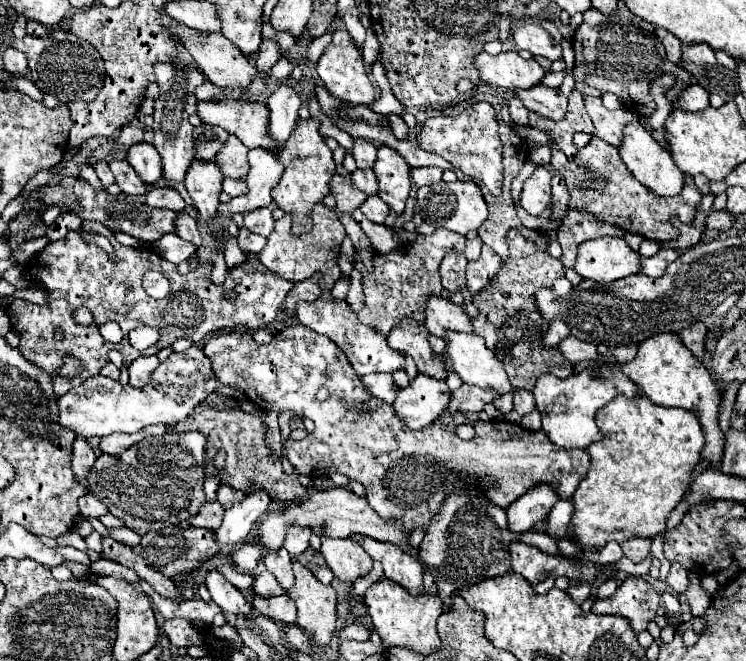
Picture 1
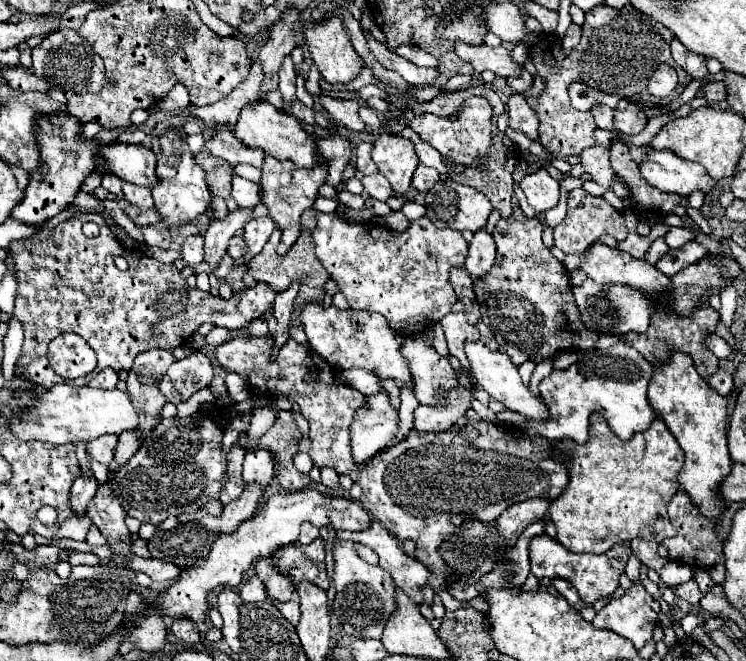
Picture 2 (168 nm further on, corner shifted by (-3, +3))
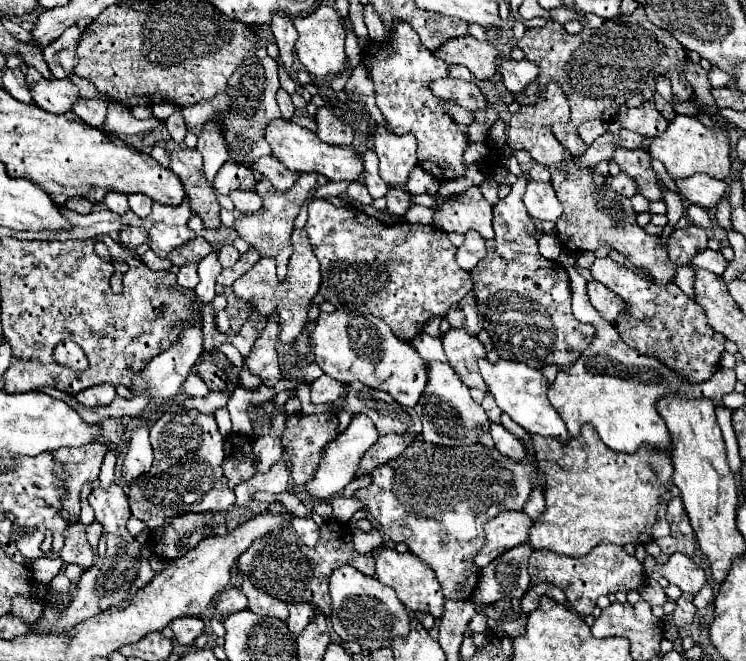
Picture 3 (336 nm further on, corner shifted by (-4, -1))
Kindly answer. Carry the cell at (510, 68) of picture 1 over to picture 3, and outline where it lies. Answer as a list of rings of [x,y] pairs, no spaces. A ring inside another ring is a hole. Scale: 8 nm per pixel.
[[[471,34],[455,40],[447,40],[437,52],[437,58],[445,60],[447,64],[461,64],[471,70],[477,80],[487,80],[497,72],[499,52],[491,42],[483,42],[473,38]]]

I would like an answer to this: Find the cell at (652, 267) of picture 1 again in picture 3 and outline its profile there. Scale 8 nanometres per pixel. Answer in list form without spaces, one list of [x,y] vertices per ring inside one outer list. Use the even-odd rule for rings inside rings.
[[[709,248],[703,250],[703,252],[699,252],[697,256],[693,256],[691,264],[697,266],[697,268],[711,270],[711,272],[715,272],[717,276],[721,276],[721,274],[725,272],[725,268],[727,268],[727,260],[723,258],[723,254],[721,254],[721,252],[713,252],[713,250],[709,250]]]

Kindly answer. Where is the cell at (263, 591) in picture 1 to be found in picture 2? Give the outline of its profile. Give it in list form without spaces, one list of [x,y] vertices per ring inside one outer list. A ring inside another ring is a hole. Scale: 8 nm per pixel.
[[[250,576],[250,578],[242,584],[242,588],[240,588],[238,594],[240,594],[242,600],[246,600],[246,602],[258,602],[258,600],[266,600],[266,598],[268,598],[268,594],[264,592],[264,582],[262,582],[258,576]]]

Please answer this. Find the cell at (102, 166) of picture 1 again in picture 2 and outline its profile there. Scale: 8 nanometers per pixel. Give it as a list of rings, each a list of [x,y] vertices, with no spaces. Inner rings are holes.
[[[106,174],[106,176],[102,178],[102,186],[104,186],[110,194],[114,194],[116,198],[122,198],[122,180],[120,180],[118,176]]]

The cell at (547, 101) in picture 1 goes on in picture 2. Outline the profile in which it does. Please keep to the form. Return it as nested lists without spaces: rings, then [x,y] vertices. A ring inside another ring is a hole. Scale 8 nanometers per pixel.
[[[522,70],[522,74],[518,78],[508,78],[508,86],[516,94],[526,94],[528,90],[532,90],[532,74],[528,70]]]

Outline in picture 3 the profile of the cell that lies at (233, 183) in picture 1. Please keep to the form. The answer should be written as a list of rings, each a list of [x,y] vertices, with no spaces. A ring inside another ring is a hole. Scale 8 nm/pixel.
[[[233,190],[229,194],[229,198],[233,200],[235,208],[239,212],[243,212],[243,214],[253,214],[253,212],[257,212],[263,206],[263,202],[257,196],[257,192],[249,192],[249,190]]]

